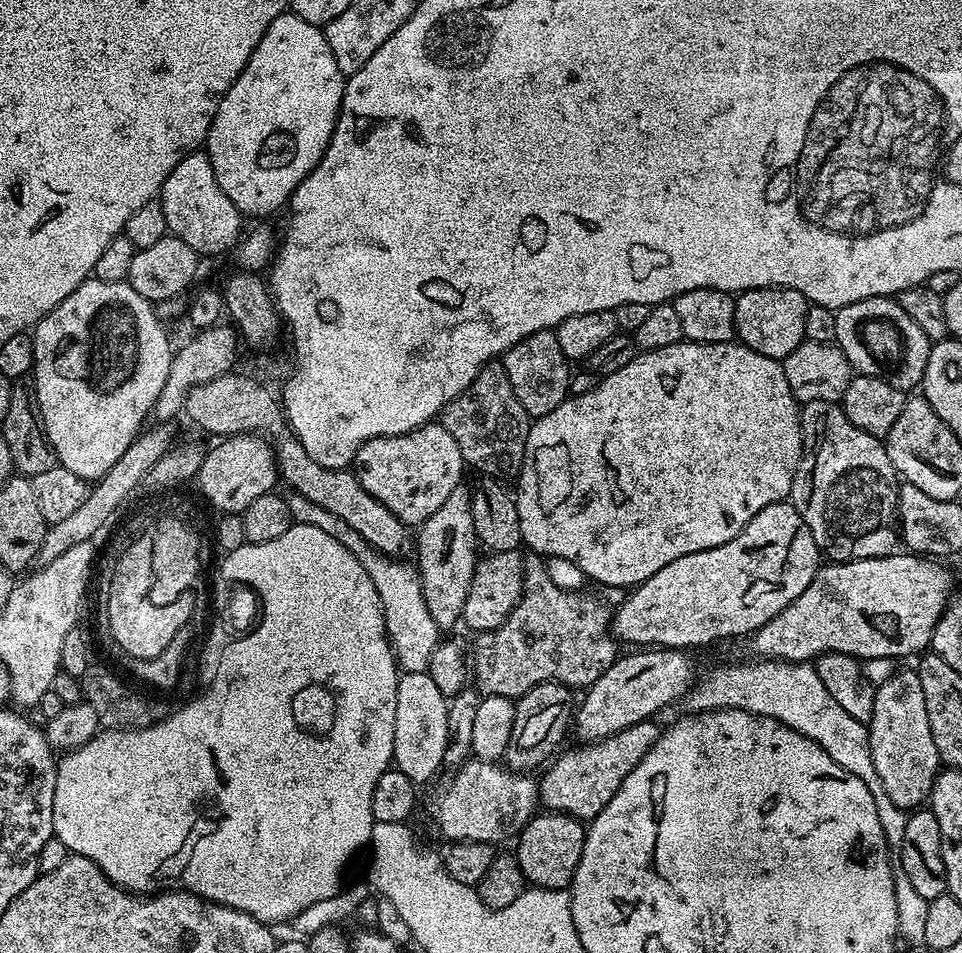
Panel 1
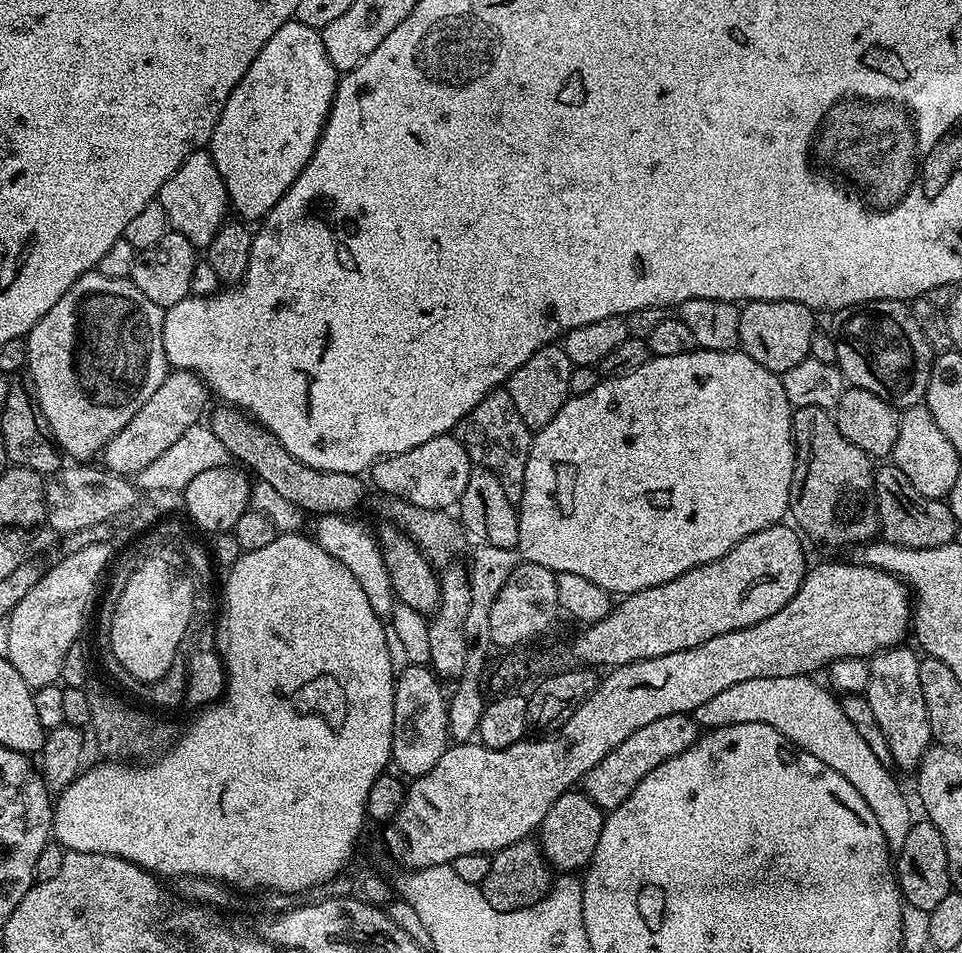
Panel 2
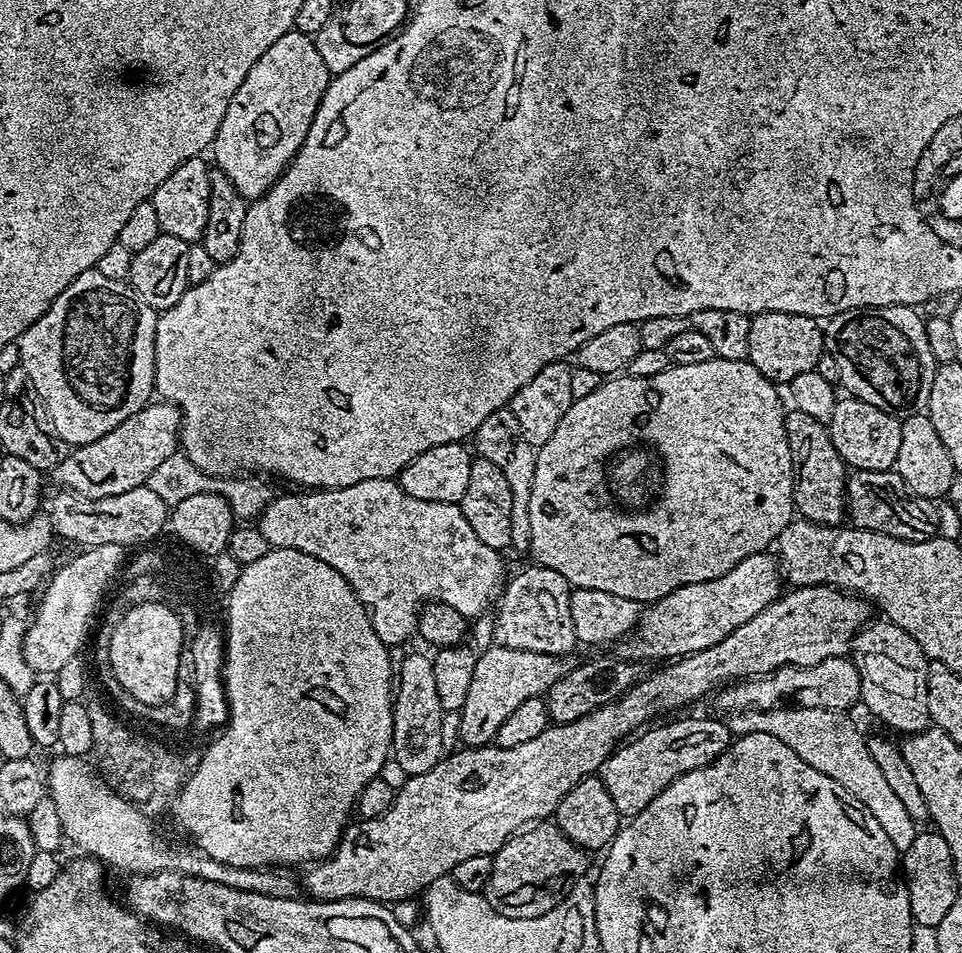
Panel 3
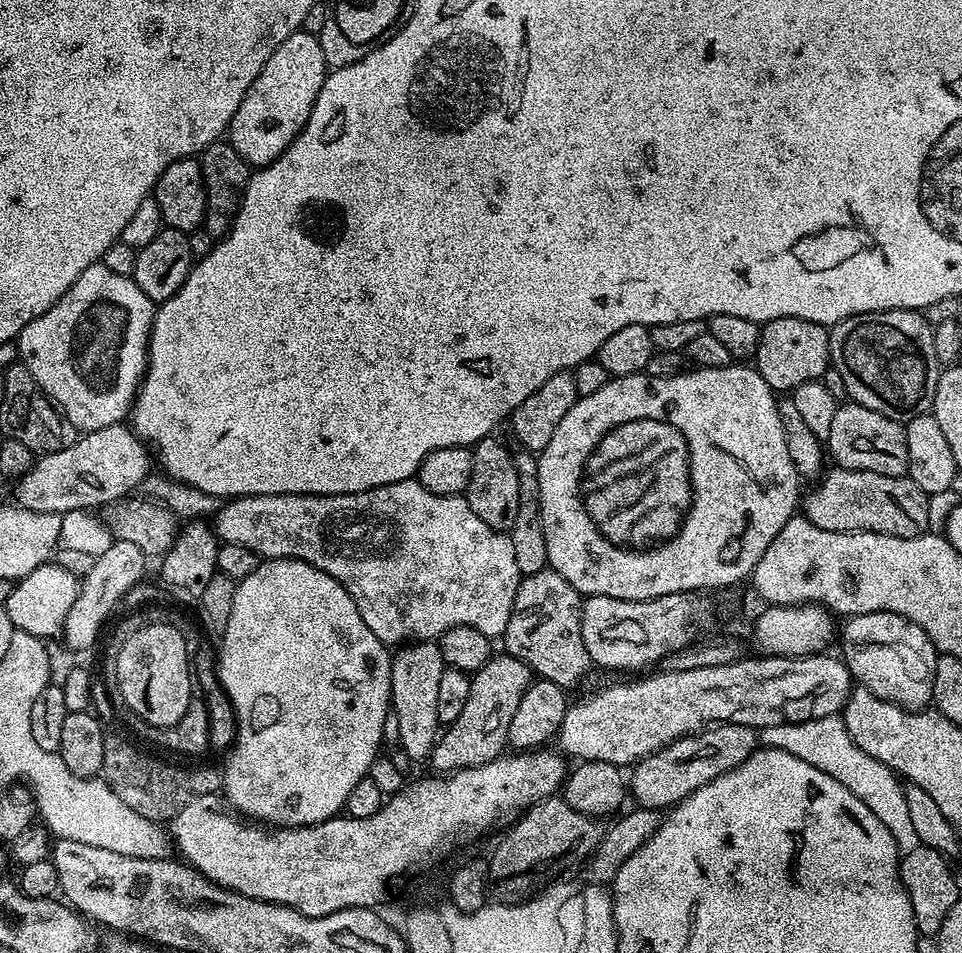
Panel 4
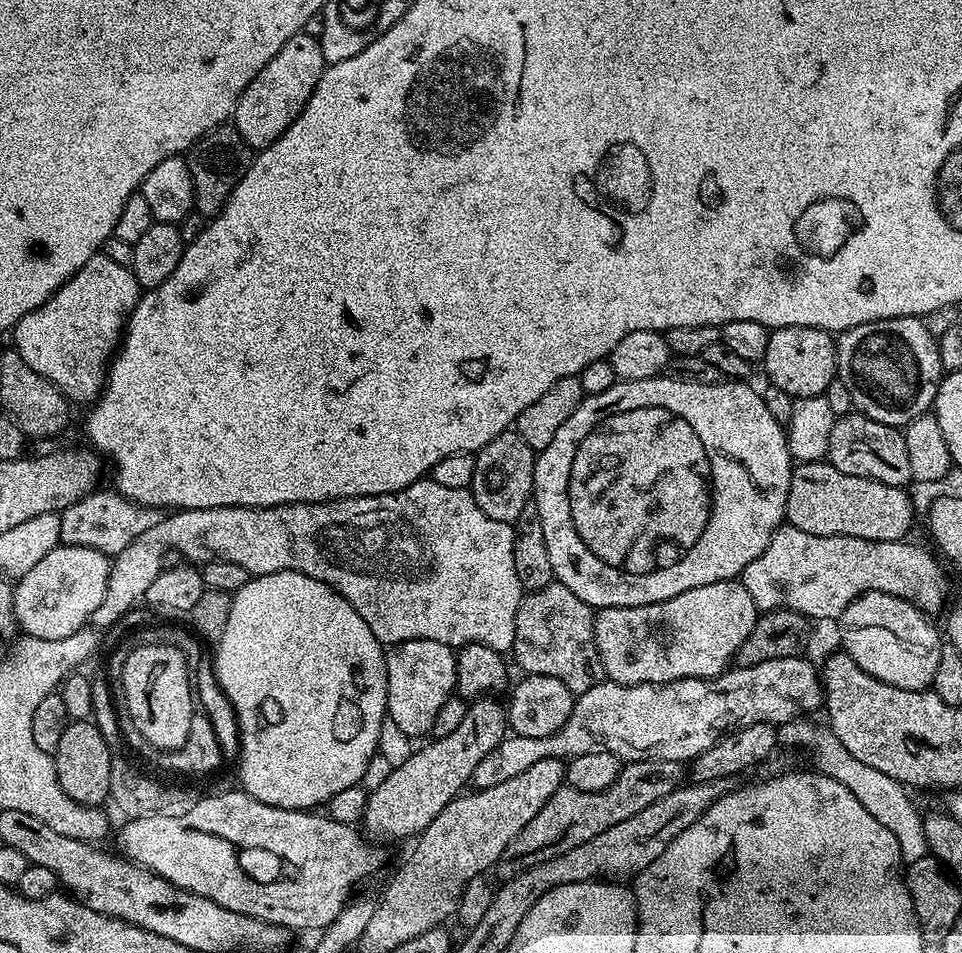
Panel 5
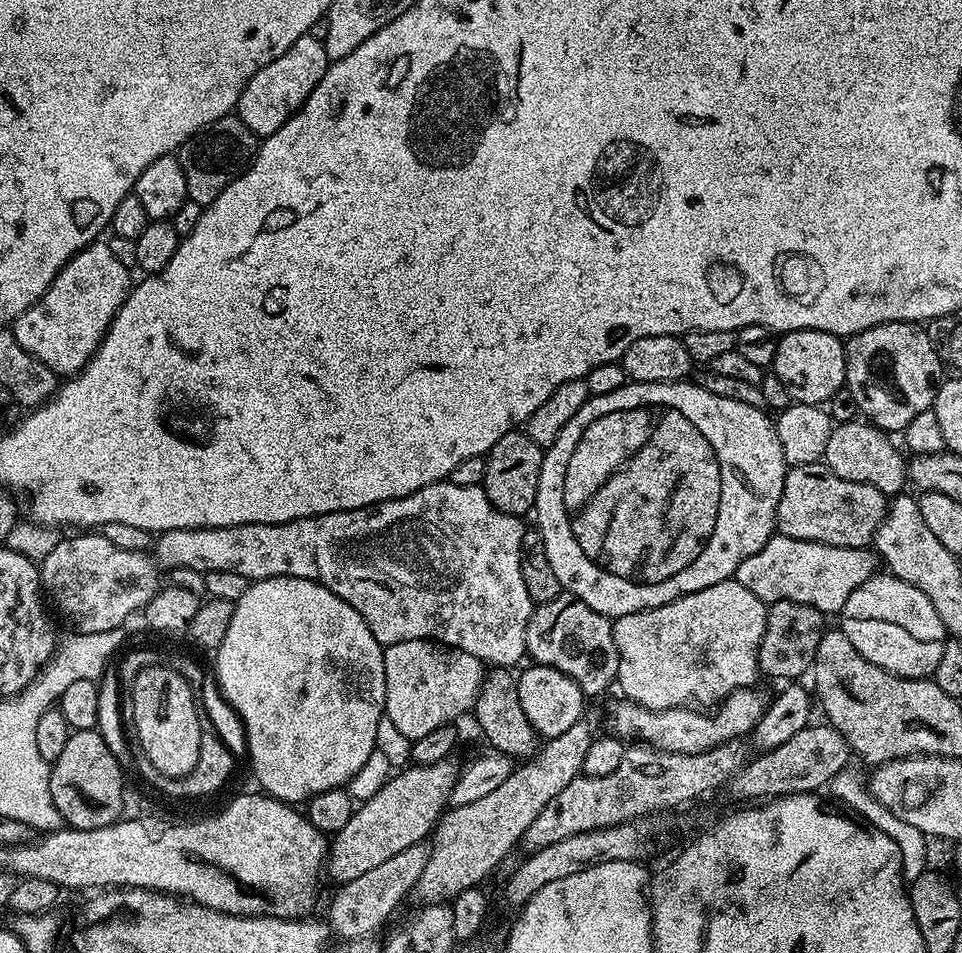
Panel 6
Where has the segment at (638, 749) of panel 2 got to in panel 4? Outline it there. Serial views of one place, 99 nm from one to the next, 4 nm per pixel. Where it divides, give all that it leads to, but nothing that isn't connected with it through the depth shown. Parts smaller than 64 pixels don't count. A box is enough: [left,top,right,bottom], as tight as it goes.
[630,724,757,809]

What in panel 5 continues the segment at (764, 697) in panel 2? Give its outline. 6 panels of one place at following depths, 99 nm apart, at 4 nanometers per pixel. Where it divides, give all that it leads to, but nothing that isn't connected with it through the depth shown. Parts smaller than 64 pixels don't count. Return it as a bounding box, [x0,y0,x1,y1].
[779,718,929,862]

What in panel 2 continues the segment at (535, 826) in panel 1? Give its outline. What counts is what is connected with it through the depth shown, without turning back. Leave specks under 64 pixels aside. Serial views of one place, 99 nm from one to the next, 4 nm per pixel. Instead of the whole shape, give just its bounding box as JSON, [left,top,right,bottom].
[538,790,605,874]

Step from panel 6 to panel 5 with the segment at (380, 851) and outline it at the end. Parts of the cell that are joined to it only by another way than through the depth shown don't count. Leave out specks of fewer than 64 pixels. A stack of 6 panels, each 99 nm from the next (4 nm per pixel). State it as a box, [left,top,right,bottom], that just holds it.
[363,699,509,840]

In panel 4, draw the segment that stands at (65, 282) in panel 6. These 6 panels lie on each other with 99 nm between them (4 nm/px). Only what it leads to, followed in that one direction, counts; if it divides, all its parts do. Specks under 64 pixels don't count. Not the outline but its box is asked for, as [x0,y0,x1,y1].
[16,262,154,433]

